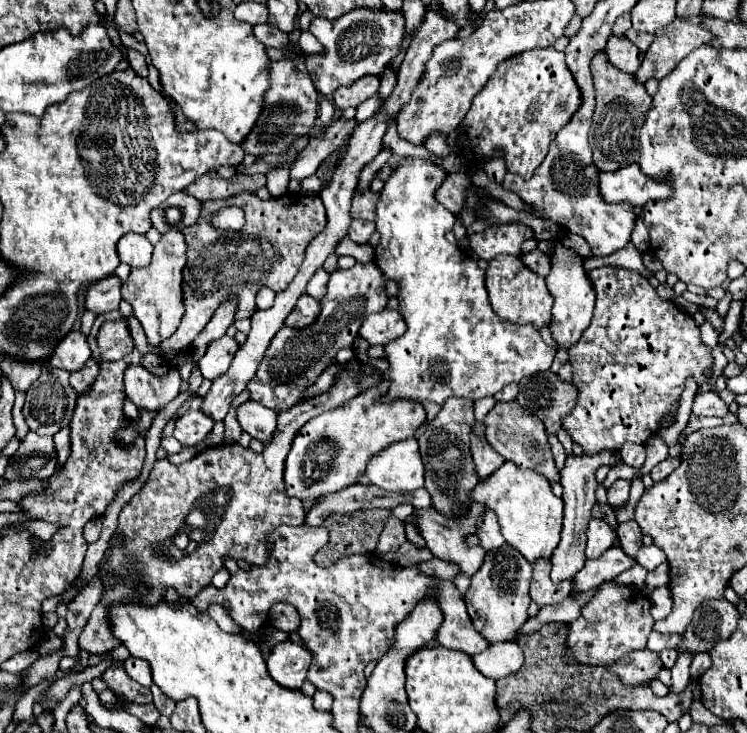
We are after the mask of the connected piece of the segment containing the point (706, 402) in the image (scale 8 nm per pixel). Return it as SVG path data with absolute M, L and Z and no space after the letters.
M698 393L692 405L694 415L712 415L724 417L728 413L728 405L716 393Z

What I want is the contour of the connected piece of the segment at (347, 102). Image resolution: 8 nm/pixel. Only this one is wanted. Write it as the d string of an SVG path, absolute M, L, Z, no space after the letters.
M366 75L366 79L358 79L358 83L352 83L348 87L338 87L332 95L332 103L340 111L348 107L358 107L362 101L376 95L378 87L380 87L380 79L374 75Z

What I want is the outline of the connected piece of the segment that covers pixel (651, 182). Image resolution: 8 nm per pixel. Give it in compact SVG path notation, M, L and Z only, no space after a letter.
M630 163L614 173L600 173L600 191L608 203L630 201L636 207L652 199L670 199L672 187L666 179L652 179L642 173L638 163Z

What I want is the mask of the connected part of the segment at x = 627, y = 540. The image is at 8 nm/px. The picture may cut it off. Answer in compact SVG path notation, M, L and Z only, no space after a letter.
M636 521L620 523L620 527L618 527L618 539L620 539L622 551L626 551L626 555L630 555L634 559L636 551L642 547L642 531L640 531L638 523Z

